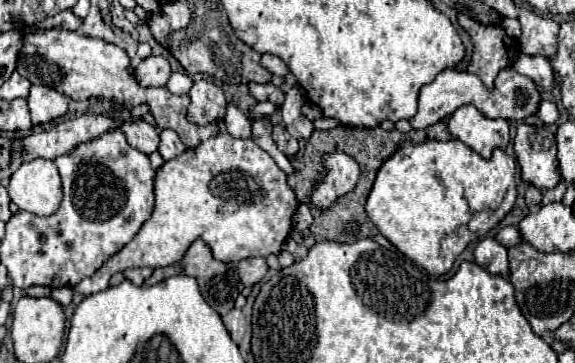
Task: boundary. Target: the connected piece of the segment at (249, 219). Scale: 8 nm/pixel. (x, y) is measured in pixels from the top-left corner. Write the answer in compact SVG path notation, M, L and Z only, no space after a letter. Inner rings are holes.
M218 133L216 137L210 137L210 139L206 139L206 141L202 141L196 149L188 149L186 153L182 153L182 155L178 155L178 159L172 159L172 161L166 161L158 171L156 171L156 187L154 187L154 195L156 195L156 205L154 205L154 213L152 213L152 217L140 227L140 231L138 231L138 235L126 245L126 247L122 247L116 255L112 255L92 277L86 277L84 281L80 281L76 287L74 287L74 291L76 293L82 293L84 297L86 295L90 295L90 293L98 293L98 291L102 291L102 289L106 289L108 287L108 281L110 281L110 277L114 275L114 273L118 273L118 271L124 271L124 269L128 269L128 267L150 267L150 269L156 269L156 267L168 267L168 265L172 265L172 263L178 263L182 257L184 257L184 253L188 251L188 247L196 241L196 239L202 239L202 241L206 241L208 243L208 247L212 249L212 253L214 253L214 259L218 259L218 261L224 261L224 263L238 263L240 259L246 259L246 257L268 257L268 255L278 255L280 253L280 245L290 237L290 231L292 231L292 217L294 217L294 213L296 213L296 209L298 209L298 205L300 205L300 201L298 201L298 197L296 197L296 193L290 189L290 185L286 183L286 173L274 163L274 159L270 157L270 155L266 155L266 151L262 151L252 139L234 139L232 135L228 135L228 133Z

